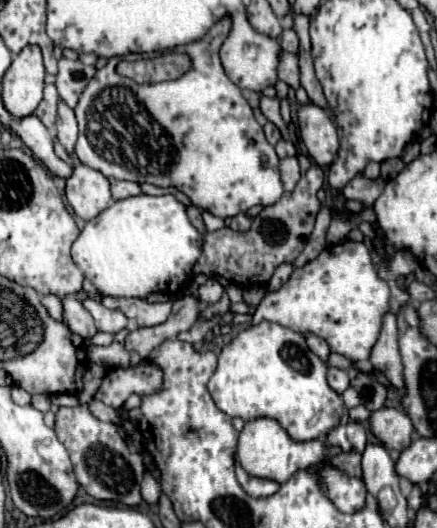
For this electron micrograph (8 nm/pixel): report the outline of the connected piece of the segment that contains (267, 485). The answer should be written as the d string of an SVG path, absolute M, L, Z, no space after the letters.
M236 464L236 478L240 482L240 486L246 490L246 494L254 496L254 498L260 498L260 496L272 496L280 484L274 482L274 480L264 480L264 478L254 478L254 476L248 476L240 464Z

